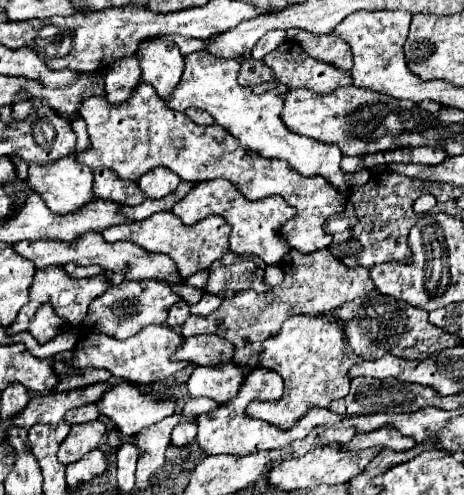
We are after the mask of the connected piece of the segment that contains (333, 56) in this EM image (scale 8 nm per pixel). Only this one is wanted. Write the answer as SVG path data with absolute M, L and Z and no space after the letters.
M290 28L286 30L288 38L298 42L308 56L312 56L314 60L322 60L326 64L336 66L338 70L350 70L352 68L352 54L348 44L344 44L344 40L332 36L332 34L312 34L312 32L304 32L304 30L296 30Z

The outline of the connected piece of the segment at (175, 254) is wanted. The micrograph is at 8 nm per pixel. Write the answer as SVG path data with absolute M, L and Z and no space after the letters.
M156 212L144 220L134 220L134 222L106 228L102 232L102 236L108 242L132 240L134 244L140 244L148 252L166 254L180 268L180 276L188 278L188 276L192 276L192 272L206 270L206 268L210 268L210 264L214 260L220 260L224 256L224 252L228 250L230 226L222 216L208 216L200 222L196 222L194 226L186 226L186 224L182 224L182 220L174 212Z

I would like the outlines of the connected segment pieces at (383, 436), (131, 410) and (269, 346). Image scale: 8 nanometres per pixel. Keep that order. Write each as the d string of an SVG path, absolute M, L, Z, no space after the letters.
M378 428L366 434L356 434L348 444L342 444L340 448L344 452L350 450L366 450L366 448L388 448L388 450L410 450L416 442L404 434L400 434L394 428Z
M118 382L114 384L110 390L106 390L102 394L102 398L96 402L96 408L100 414L108 416L122 434L138 434L140 430L164 420L166 416L172 416L174 410L176 410L176 402L178 398L172 394L172 396L166 396L166 398L158 398L158 394L152 394L152 392L142 392L136 384L132 382Z
M332 312L290 316L282 324L280 334L264 342L260 358L260 366L276 368L284 378L284 396L276 404L252 402L248 414L272 422L278 428L290 428L310 406L326 408L332 400L344 398L350 390L350 368L362 360L348 344L344 320L338 320Z

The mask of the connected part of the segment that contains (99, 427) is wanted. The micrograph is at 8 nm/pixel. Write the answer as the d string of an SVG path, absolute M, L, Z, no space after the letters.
M100 420L72 426L70 434L60 444L58 460L62 464L78 462L82 456L86 456L88 452L92 452L92 450L98 448L98 444L102 442L104 434L106 434L106 426Z

